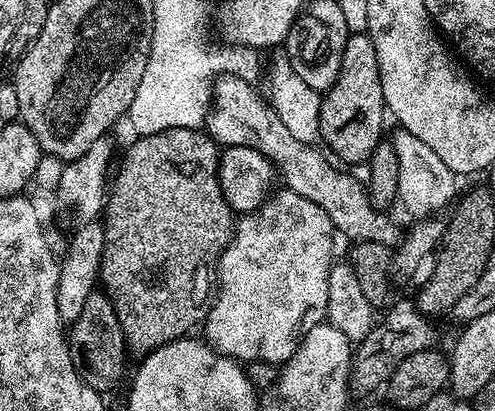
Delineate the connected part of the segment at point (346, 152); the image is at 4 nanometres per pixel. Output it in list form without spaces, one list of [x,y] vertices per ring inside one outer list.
[[[352,33],[349,34],[346,45],[344,46],[344,52],[342,53],[342,65],[340,66],[340,72],[338,77],[334,81],[332,88],[326,92],[323,92],[320,100],[320,138],[323,146],[333,151],[344,165],[364,165],[367,164],[368,158],[374,153],[376,146],[382,141],[382,135],[380,130],[384,127],[384,115],[386,119],[386,108],[384,106],[384,94],[382,93],[382,81],[380,80],[380,70],[378,69],[378,53],[374,53],[374,41],[366,33]]]

